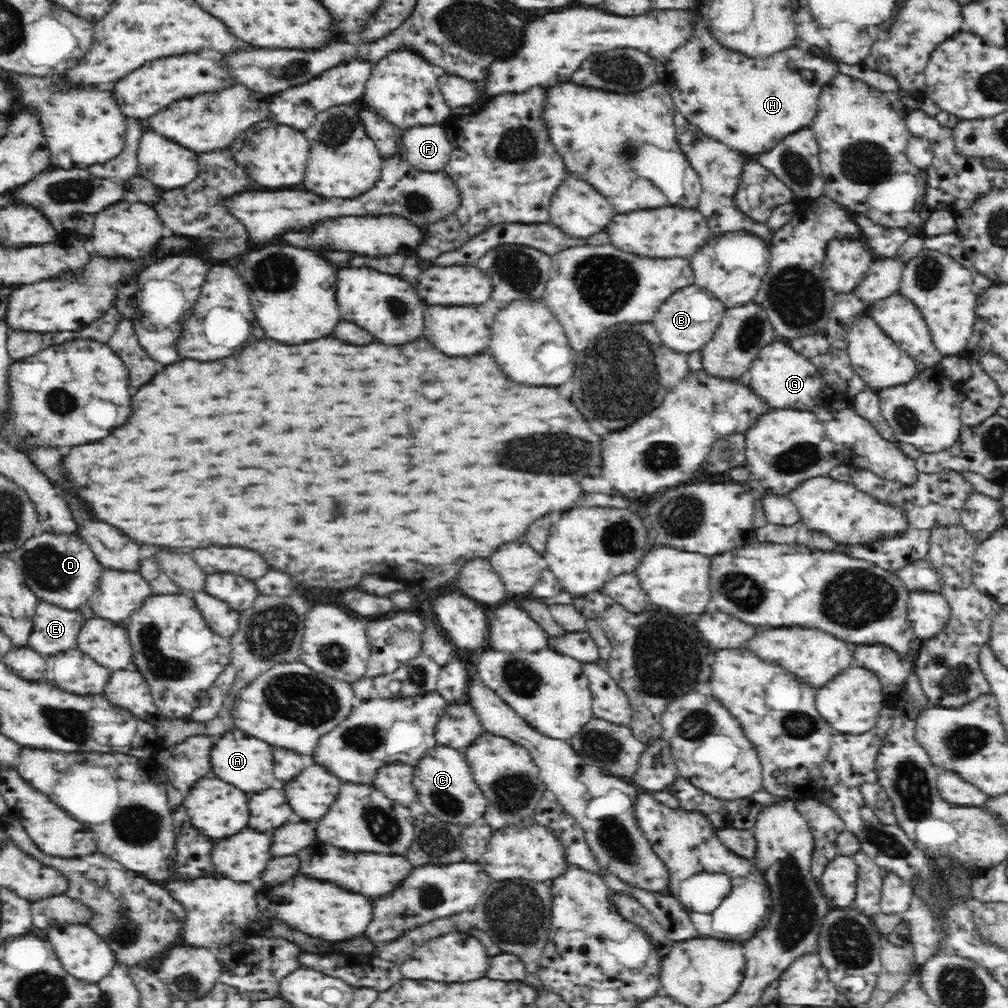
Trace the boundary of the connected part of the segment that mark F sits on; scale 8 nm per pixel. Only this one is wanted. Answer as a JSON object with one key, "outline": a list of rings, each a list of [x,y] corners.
{"outline":[[[418,126],[402,136],[402,156],[417,170],[444,170],[453,151],[450,130],[444,132],[442,126]]]}

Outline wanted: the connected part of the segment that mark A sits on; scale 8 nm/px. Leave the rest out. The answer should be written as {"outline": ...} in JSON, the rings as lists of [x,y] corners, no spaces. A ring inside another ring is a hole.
{"outline":[[[234,728],[228,734],[223,734],[222,738],[217,738],[214,754],[210,754],[210,757],[214,764],[214,772],[222,780],[226,780],[246,792],[260,792],[264,788],[282,788],[282,786],[276,786],[278,780],[274,776],[272,746],[262,742],[260,738],[248,736],[240,728]]]}

